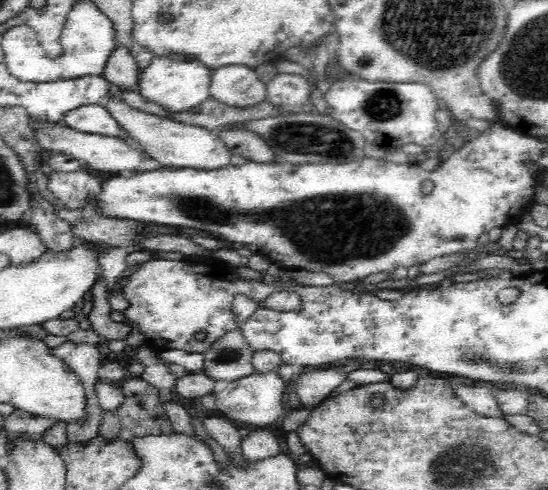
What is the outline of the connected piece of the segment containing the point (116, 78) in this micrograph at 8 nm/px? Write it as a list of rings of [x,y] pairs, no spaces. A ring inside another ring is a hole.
[[[114,42],[114,48],[106,58],[106,64],[102,70],[103,77],[122,90],[135,89],[140,72],[137,71],[134,58],[133,49]]]

